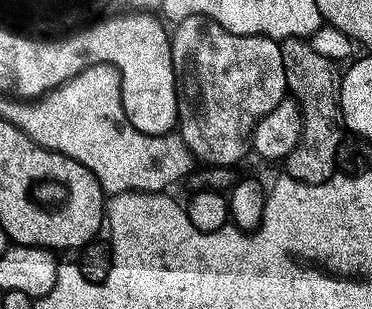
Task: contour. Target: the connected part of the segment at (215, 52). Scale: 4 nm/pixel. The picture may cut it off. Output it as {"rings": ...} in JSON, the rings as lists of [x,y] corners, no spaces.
{"rings":[[[191,16],[179,21],[173,28],[176,29],[171,29],[170,43],[172,46],[172,69],[174,70],[174,78],[176,79],[176,122],[180,141],[197,161],[203,162],[205,165],[223,164],[225,166],[236,166],[236,163],[243,158],[244,151],[249,151],[250,137],[255,125],[262,117],[270,114],[284,100],[288,92],[286,70],[282,66],[280,41],[271,40],[268,36],[239,36],[233,32],[228,32],[222,25],[214,22],[208,16]]]}

